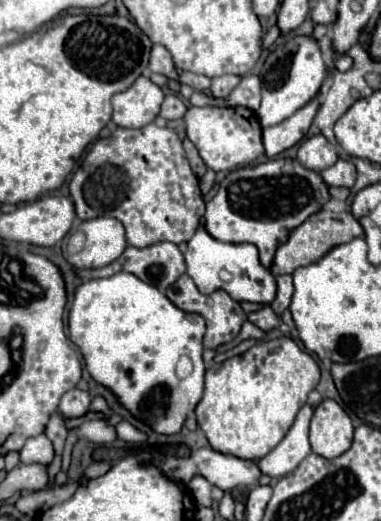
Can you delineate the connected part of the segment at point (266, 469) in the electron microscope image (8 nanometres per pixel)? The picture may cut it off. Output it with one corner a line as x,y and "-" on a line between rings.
304,405
290,431
284,435
284,439
258,463
260,471
268,477
284,477
290,471
298,467
298,463
310,453
308,443
308,425
312,419
312,407

